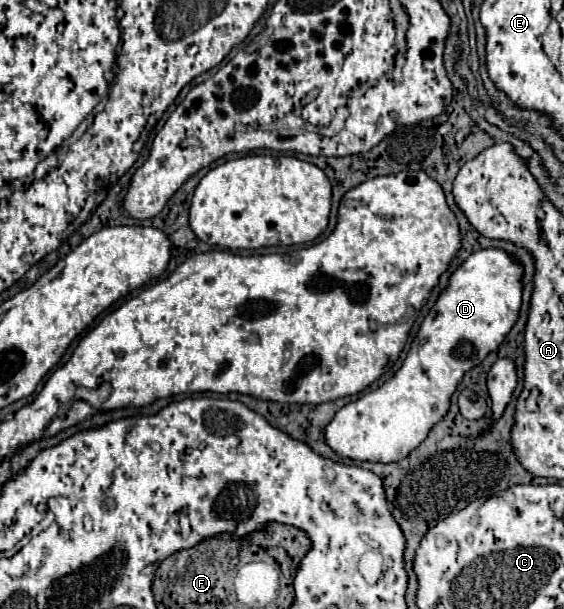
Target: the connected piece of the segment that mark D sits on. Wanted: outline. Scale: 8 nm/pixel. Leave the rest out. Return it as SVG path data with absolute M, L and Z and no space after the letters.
M501 249L471 253L451 273L447 287L423 319L401 369L375 391L341 407L325 425L325 443L337 455L355 461L405 459L447 413L449 397L465 371L495 351L513 327L521 307L521 273L521 265Z

